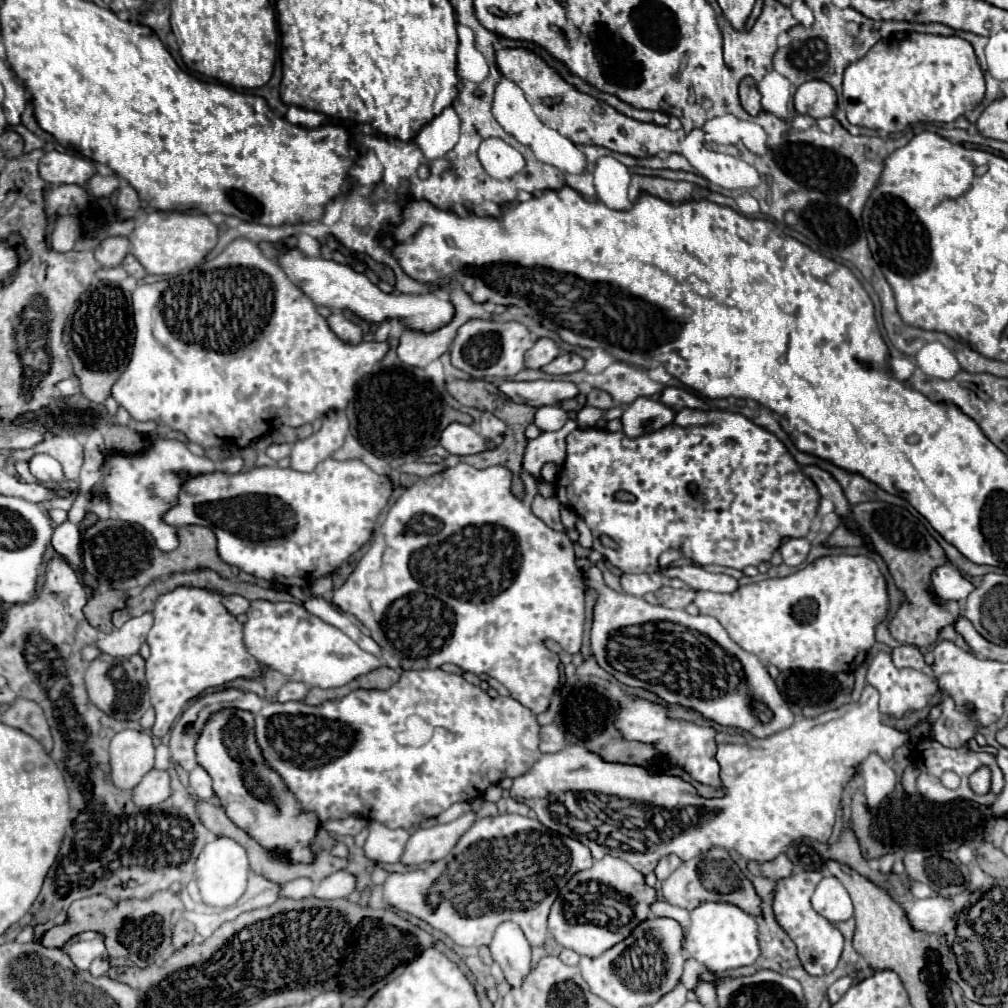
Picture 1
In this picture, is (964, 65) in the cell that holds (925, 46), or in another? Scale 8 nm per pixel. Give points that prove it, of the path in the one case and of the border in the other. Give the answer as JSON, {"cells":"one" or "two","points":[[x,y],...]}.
{"cells":"one","points":[[948,55],[955,59]]}

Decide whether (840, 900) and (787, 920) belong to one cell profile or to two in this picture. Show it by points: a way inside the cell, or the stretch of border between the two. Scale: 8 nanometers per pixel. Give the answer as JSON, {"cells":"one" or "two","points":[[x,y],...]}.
{"cells":"two","points":[[814,868],[822,870],[824,876],[822,876],[822,880],[818,882],[812,894],[812,908],[820,916],[824,916],[824,918],[836,924]]}

